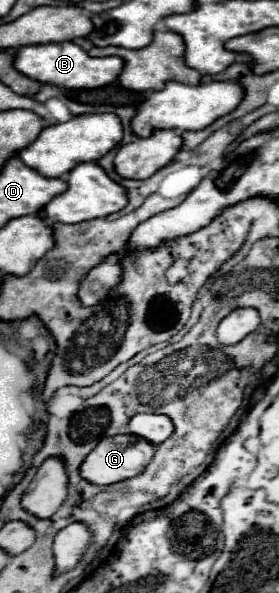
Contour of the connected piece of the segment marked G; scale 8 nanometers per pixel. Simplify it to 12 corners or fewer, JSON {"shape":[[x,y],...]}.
{"shape":[[129,434],[103,438],[79,476],[97,486],[141,474],[155,446]]}

